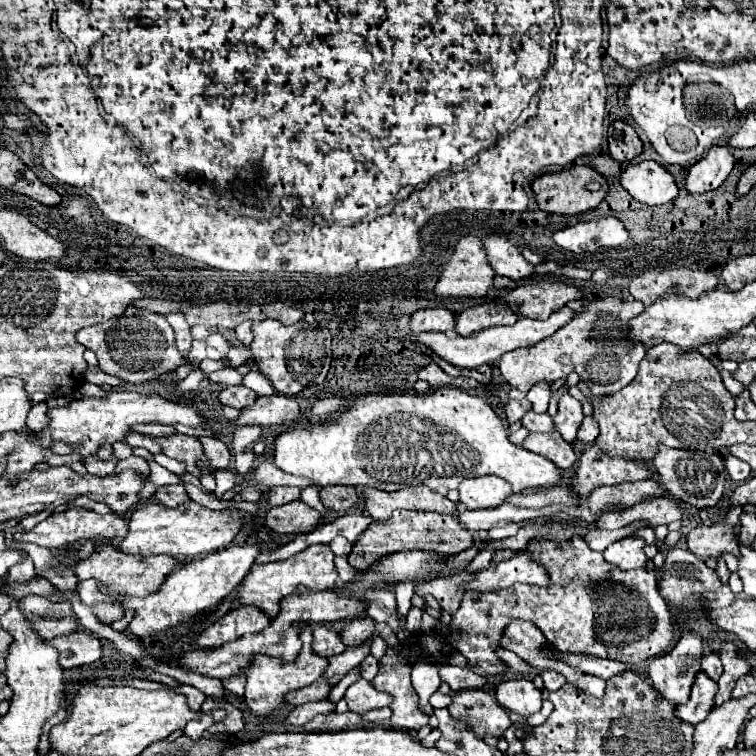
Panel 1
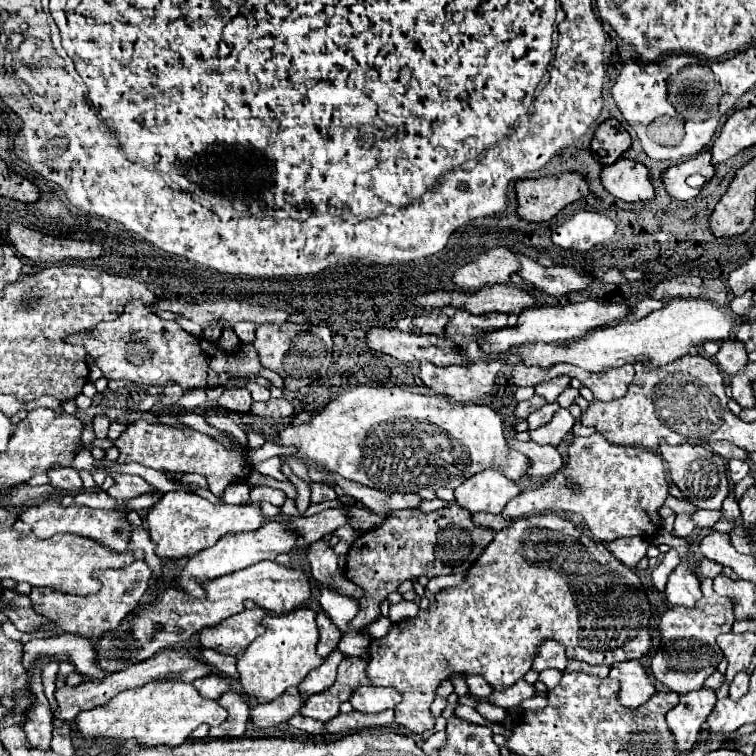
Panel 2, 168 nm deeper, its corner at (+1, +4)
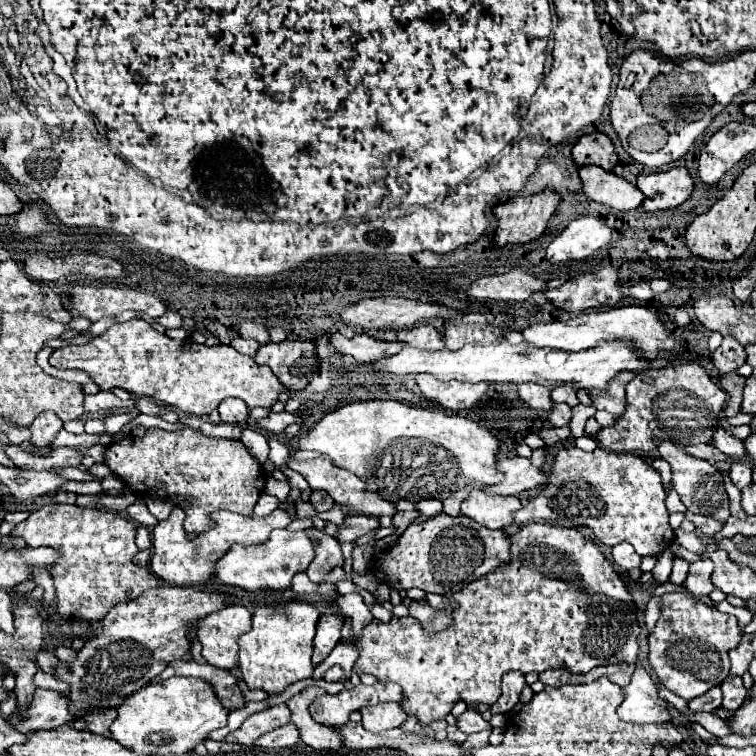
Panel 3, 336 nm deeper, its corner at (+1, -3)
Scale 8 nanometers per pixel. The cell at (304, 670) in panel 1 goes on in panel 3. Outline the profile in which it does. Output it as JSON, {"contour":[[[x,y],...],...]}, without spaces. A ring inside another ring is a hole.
{"contour":[[[301,601],[279,607],[259,607],[253,613],[253,627],[239,637],[239,669],[249,689],[261,689],[267,695],[279,695],[299,679],[313,675],[313,637],[319,611]]]}

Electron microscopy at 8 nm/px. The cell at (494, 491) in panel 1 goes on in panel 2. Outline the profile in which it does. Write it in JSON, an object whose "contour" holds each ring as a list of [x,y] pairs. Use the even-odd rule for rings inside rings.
{"contour":[[[483,470],[455,490],[455,500],[469,512],[501,514],[505,504],[519,494],[519,486],[497,470]]]}

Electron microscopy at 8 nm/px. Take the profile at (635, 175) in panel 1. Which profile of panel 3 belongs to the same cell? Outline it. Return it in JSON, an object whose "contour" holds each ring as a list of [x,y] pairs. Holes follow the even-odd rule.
{"contour":[[[597,165],[581,167],[579,177],[583,181],[585,195],[589,195],[589,199],[601,205],[627,211],[637,209],[643,203],[643,195],[633,183],[625,181],[623,177],[617,177],[615,173],[603,171]]]}

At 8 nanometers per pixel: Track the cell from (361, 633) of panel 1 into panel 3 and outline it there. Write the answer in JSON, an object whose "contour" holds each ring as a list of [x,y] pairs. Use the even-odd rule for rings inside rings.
{"contour":[[[437,513],[421,523],[411,523],[393,547],[377,553],[373,571],[379,577],[385,577],[397,591],[407,591],[411,587],[439,595],[447,591],[461,591],[467,583],[481,579],[501,563],[509,561],[507,539],[509,537],[503,531],[481,527],[465,515],[451,517],[447,513]]]}

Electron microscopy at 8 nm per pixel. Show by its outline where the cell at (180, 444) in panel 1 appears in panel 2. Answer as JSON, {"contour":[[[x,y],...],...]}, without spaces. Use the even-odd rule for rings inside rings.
{"contour":[[[137,420],[131,422],[121,436],[115,440],[115,446],[119,448],[119,464],[127,464],[127,462],[139,462],[147,468],[155,468],[161,472],[181,472],[181,474],[201,474],[207,478],[207,484],[211,488],[211,492],[215,496],[223,496],[225,488],[231,484],[239,484],[239,482],[247,482],[249,474],[253,472],[253,466],[247,460],[247,446],[239,444],[235,440],[235,436],[231,436],[231,446],[225,446],[223,442],[219,442],[213,436],[201,434],[193,428],[173,428],[173,426],[165,426],[165,424],[149,424],[145,420]]]}

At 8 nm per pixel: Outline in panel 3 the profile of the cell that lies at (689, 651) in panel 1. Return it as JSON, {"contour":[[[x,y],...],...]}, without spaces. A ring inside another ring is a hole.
{"contour":[[[665,593],[663,613],[649,635],[649,663],[663,687],[691,701],[723,683],[729,673],[727,653],[739,641],[741,633],[733,615],[721,613],[717,607],[707,607],[683,593]]]}

